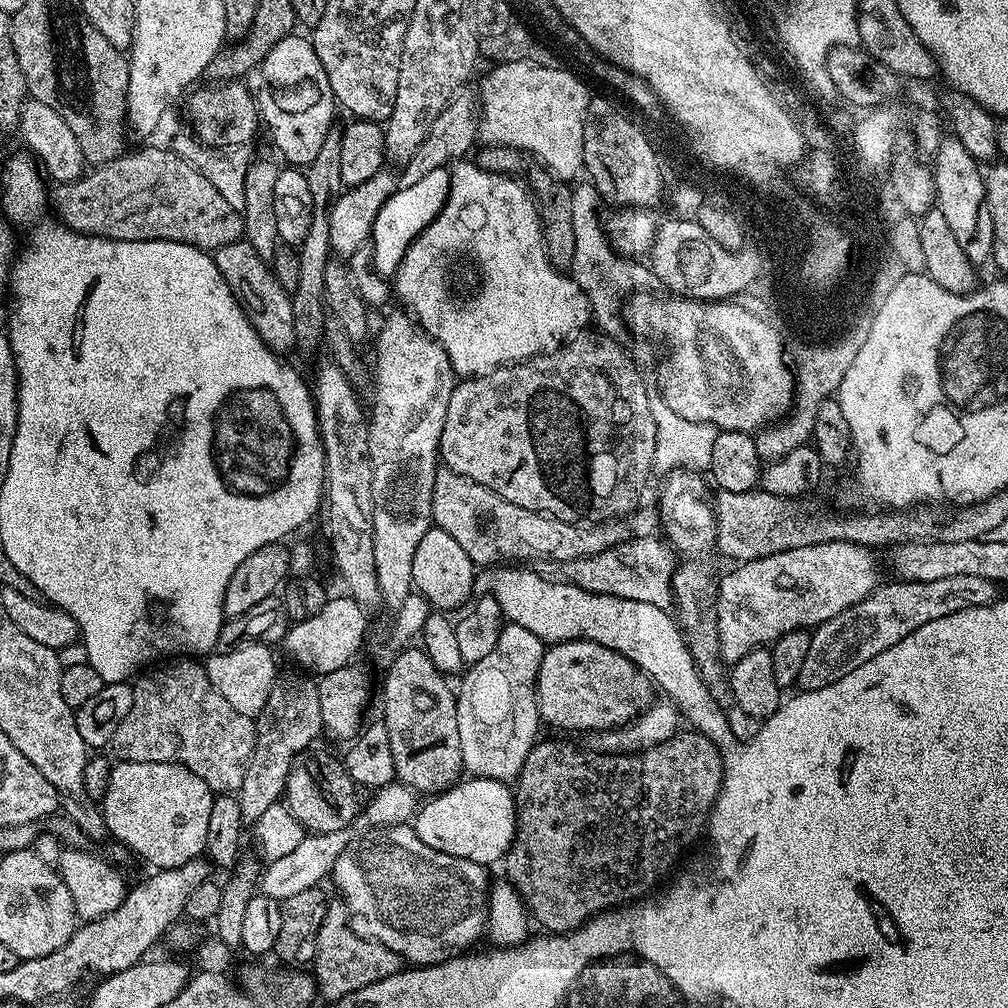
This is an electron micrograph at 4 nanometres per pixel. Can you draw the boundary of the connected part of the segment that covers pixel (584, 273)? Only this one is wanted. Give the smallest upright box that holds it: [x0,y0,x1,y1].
[568,181,660,340]

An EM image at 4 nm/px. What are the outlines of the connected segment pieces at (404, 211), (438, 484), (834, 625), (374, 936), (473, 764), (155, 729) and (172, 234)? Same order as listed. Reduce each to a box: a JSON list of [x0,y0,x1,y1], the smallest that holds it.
[[370,167,451,280],[432,467,662,566],[796,576,998,691],[330,823,490,966],[456,622,546,782],[111,658,255,794],[50,146,243,252]]

